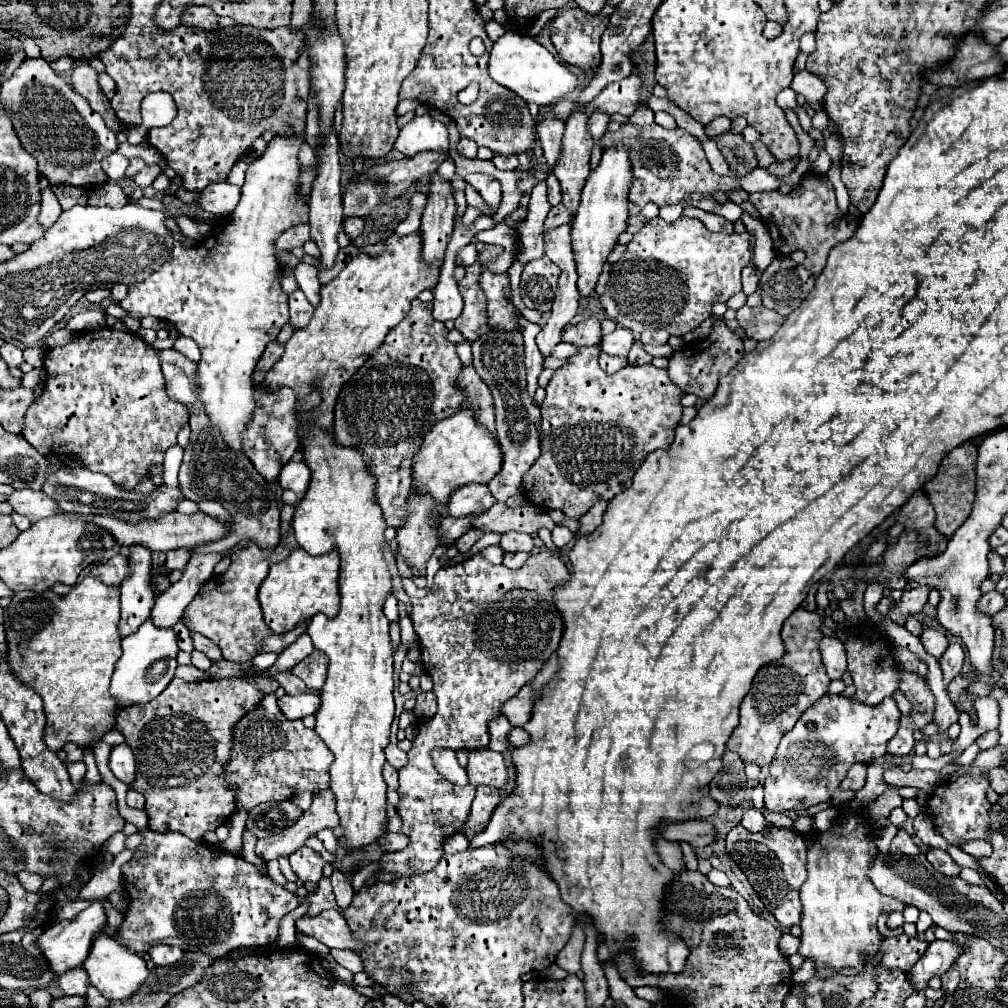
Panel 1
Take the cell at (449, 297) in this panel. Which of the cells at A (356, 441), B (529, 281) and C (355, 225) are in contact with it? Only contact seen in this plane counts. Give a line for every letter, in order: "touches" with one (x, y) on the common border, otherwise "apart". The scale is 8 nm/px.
A: touches (432, 314)
B: apart
C: apart

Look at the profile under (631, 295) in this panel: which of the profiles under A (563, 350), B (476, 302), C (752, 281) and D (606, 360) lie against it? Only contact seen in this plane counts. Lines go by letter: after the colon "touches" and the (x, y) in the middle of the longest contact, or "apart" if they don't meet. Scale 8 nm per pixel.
A: apart
B: apart
C: touches (741, 275)
D: apart

